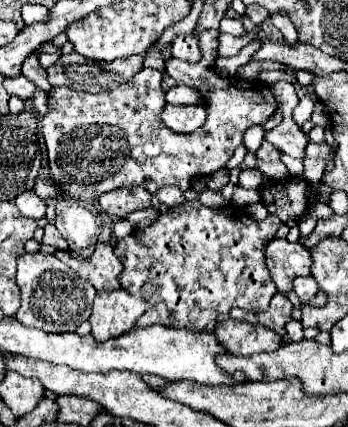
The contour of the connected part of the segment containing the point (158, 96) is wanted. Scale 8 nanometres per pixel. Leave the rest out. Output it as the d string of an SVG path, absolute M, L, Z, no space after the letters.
M206 30L199 35L199 46L202 50L202 58L194 64L186 64L182 60L170 58L166 62L166 74L172 76L178 84L186 84L196 88L204 100L210 100L206 106L206 122L202 128L198 128L196 134L172 134L162 122L160 112L166 104L164 92L160 88L162 74L152 68L142 68L134 80L128 84L120 84L114 90L88 94L88 92L76 92L64 86L54 86L48 92L48 112L42 116L42 134L48 146L48 160L50 160L50 176L56 186L62 188L64 196L76 198L76 200L88 200L94 202L102 194L116 190L116 188L130 188L130 186L144 186L150 194L156 194L162 186L174 184L182 192L190 188L190 180L196 176L210 176L216 170L224 168L226 162L232 158L236 146L242 144L242 136L246 128L252 124L264 124L276 110L276 100L272 100L272 92L268 84L258 80L224 80L214 74L215 60L218 57L218 30Z

